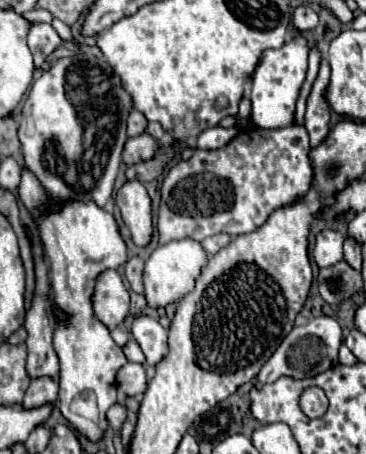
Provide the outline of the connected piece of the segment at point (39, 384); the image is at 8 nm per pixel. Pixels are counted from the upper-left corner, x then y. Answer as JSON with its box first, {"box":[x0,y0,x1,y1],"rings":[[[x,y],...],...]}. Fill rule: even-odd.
{"box":[21,377,59,409],"rings":[[[47,377],[33,379],[27,393],[25,393],[25,399],[21,401],[21,407],[23,409],[35,409],[35,407],[55,403],[57,401],[57,389],[59,389],[59,385],[53,379],[47,379]]]}

